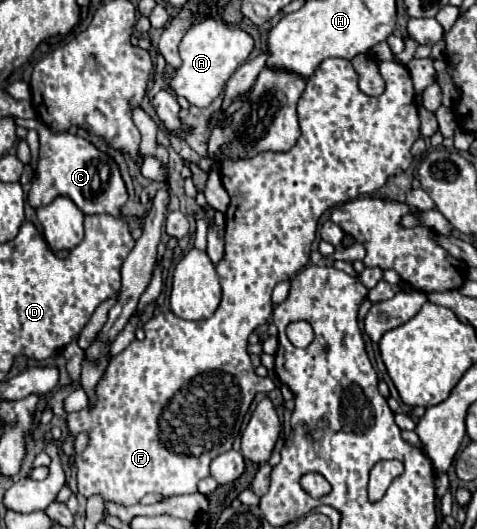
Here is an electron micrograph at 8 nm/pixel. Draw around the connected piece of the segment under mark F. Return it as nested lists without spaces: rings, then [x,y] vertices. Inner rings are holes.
[[[325,59],[307,81],[307,89],[297,103],[301,125],[297,145],[285,153],[261,153],[253,159],[223,161],[219,173],[231,203],[225,213],[225,259],[217,265],[223,289],[221,305],[205,321],[185,321],[171,311],[149,319],[143,327],[145,341],[131,341],[125,351],[111,359],[95,385],[95,405],[67,415],[69,437],[61,443],[61,451],[73,455],[79,467],[81,495],[101,495],[107,501],[129,507],[147,493],[165,497],[195,493],[197,483],[209,477],[209,463],[233,447],[255,395],[275,389],[269,377],[255,375],[247,353],[249,333],[273,313],[271,293],[275,285],[307,265],[317,221],[325,211],[359,195],[373,193],[385,185],[387,177],[403,173],[413,161],[411,145],[419,139],[419,113],[409,71],[393,61],[379,63],[379,71],[387,87],[383,95],[367,97],[357,87],[357,73],[351,61]],[[79,433],[87,433],[89,443],[81,453],[75,453],[75,437]]]

